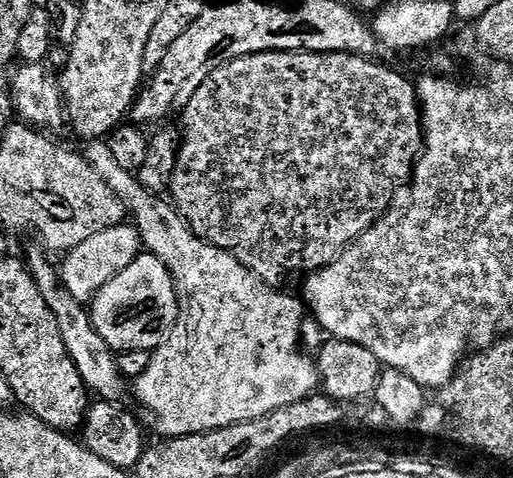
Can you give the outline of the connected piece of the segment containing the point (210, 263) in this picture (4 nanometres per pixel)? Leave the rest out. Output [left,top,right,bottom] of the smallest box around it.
[86,139,318,438]

